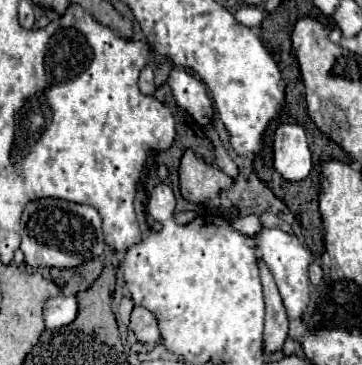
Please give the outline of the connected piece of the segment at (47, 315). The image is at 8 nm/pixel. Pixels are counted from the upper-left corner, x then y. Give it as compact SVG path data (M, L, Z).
M54 296L44 304L44 322L46 328L54 330L54 328L62 328L68 326L70 322L74 322L78 314L78 302L76 296Z

